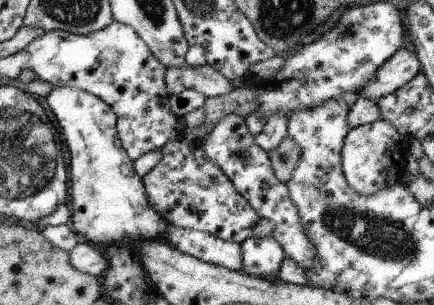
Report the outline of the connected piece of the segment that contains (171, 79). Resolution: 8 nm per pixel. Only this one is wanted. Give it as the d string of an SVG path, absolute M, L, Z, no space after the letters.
M209 64L201 67L166 68L166 88L169 95L181 93L184 89L194 89L206 97L221 97L234 89L232 81L221 75Z

